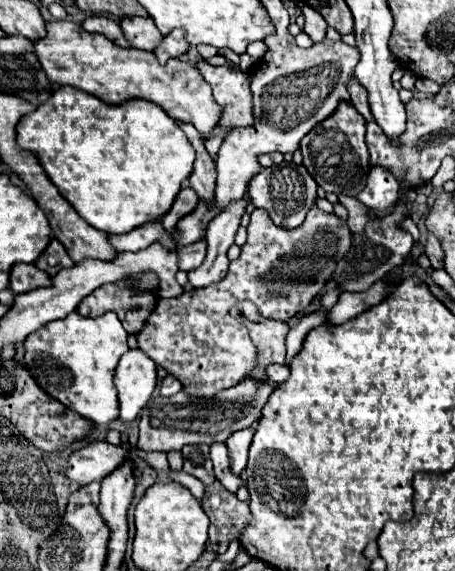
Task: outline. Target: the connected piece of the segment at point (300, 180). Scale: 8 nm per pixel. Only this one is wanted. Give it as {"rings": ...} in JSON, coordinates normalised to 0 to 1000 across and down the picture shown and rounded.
{"rings":[[[622,282],[618,289],[574,296],[574,303],[565,303],[547,317],[543,342],[560,363],[578,363],[591,370],[591,380],[600,384],[600,391],[609,391],[613,398],[626,398],[626,401],[644,401],[666,391],[679,363],[692,356],[697,320],[666,292],[640,292],[640,285]]]}

